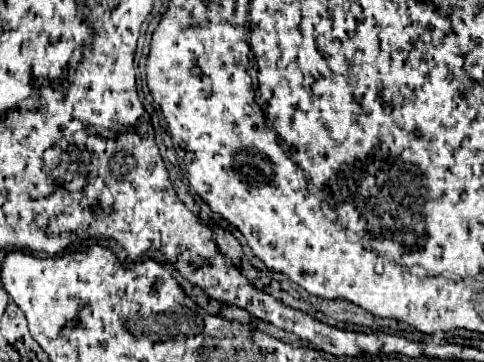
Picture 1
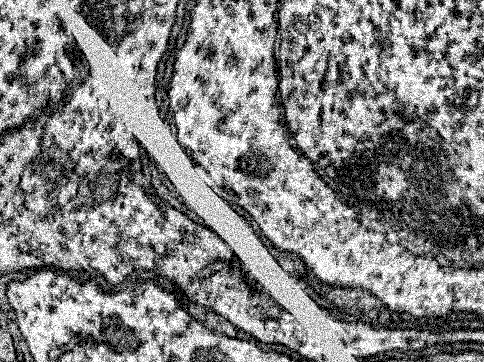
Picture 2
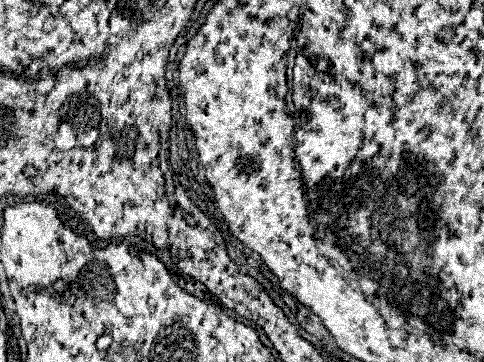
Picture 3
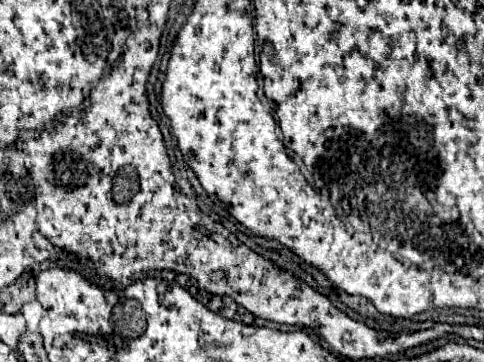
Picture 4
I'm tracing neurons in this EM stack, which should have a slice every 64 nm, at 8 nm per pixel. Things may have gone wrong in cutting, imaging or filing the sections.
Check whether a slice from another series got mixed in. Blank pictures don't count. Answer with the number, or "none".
none

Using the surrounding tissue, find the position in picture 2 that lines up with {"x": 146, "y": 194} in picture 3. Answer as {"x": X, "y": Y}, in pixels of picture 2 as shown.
{"x": 143, "y": 231}

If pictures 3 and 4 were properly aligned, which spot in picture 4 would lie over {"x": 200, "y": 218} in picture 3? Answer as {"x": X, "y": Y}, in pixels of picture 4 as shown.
{"x": 216, "y": 229}

